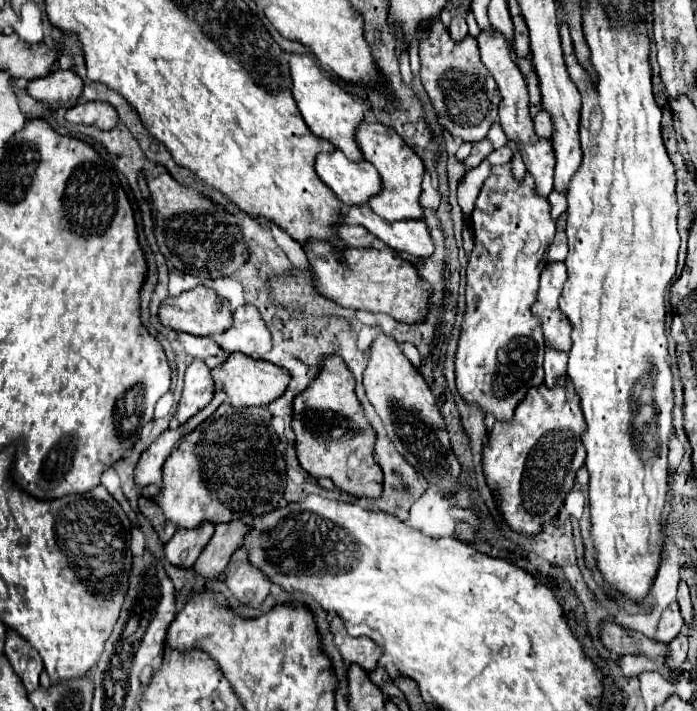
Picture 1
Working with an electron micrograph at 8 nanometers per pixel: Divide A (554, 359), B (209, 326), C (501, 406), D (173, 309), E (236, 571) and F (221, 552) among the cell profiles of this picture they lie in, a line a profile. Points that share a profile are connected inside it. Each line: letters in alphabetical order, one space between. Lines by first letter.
A
B D
C
E
F

